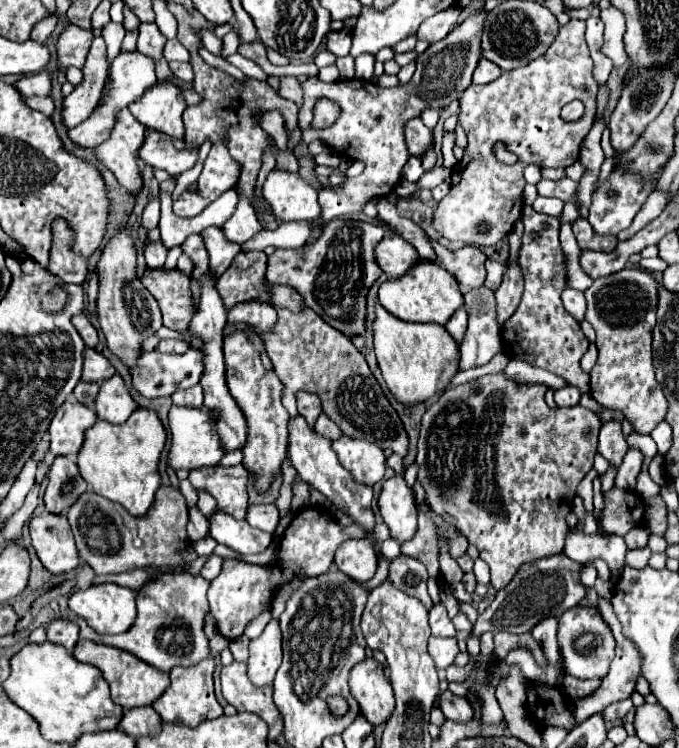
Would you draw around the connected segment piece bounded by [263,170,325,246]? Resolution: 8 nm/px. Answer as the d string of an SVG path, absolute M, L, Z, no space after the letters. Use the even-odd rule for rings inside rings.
M273 170L263 186L263 196L269 202L273 214L283 222L307 222L313 236L305 246L317 242L323 234L321 206L317 202L317 190L313 190L299 174Z

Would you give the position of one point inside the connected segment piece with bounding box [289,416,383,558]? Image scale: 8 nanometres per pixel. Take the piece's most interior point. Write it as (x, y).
(311, 455)

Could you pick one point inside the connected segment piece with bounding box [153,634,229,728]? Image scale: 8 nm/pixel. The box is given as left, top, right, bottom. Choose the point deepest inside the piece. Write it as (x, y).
(189, 700)

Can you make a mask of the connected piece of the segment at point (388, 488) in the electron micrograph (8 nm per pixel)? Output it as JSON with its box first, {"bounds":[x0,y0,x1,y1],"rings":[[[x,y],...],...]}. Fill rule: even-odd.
{"bounds":[379,474,417,542],"rings":[[[395,474],[393,478],[385,480],[379,496],[379,510],[391,530],[391,536],[395,536],[399,542],[413,538],[417,530],[417,506],[413,490],[407,486],[403,476]]]}

